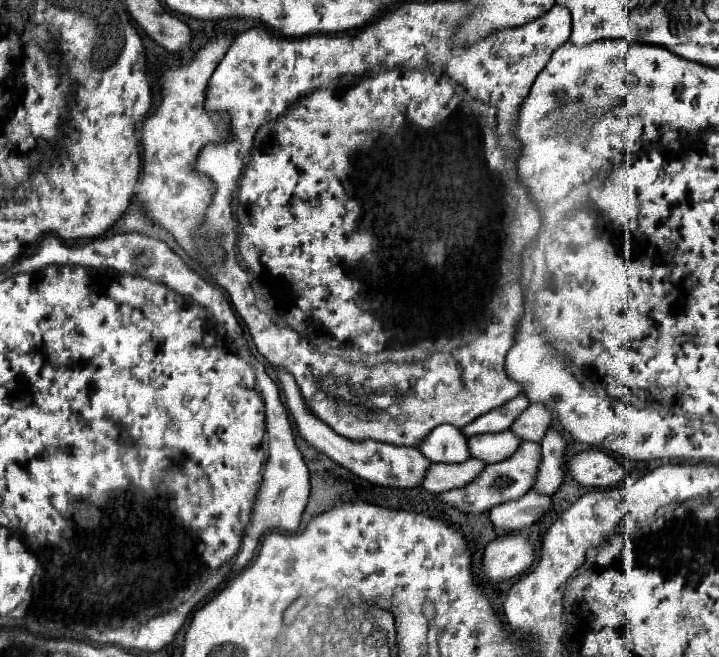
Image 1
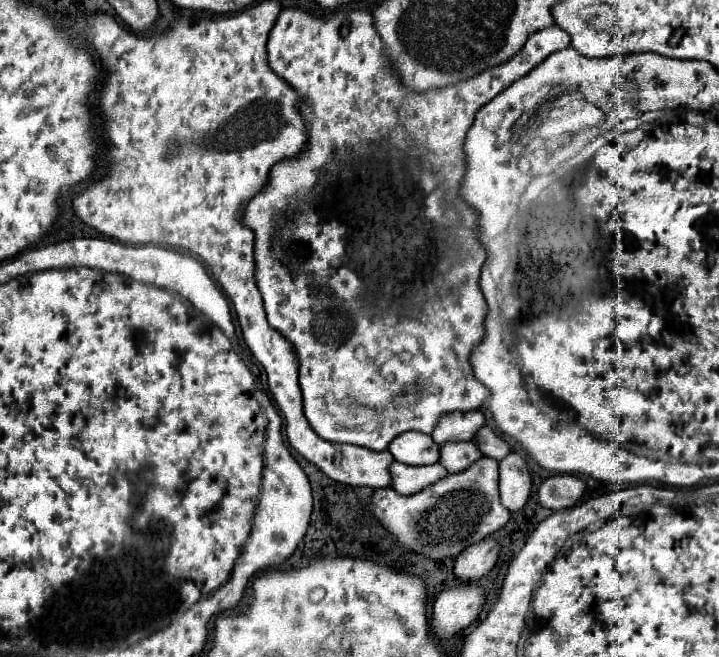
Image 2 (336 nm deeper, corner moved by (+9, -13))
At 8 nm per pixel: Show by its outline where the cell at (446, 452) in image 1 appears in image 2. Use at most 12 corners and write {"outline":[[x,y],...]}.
{"outline":[[406,431],[388,445],[396,461],[432,465],[440,459],[430,435]]}

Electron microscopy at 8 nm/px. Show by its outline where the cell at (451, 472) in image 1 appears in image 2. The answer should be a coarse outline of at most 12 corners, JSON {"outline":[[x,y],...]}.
{"outline":[[394,461],[394,491],[414,495],[446,477],[440,463],[426,467]]}

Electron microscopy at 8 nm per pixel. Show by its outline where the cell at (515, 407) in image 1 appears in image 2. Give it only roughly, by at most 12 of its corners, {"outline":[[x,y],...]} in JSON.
{"outline":[[482,411],[440,417],[432,439],[470,441],[484,425]]}

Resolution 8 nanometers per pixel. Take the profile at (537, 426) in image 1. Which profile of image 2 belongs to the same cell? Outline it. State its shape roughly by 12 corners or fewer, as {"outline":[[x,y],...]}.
{"outline":[[486,425],[474,435],[474,443],[496,461],[510,453],[508,443]]}

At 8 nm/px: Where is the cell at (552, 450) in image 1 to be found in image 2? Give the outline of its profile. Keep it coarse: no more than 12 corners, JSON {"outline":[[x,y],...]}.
{"outline":[[518,453],[500,461],[500,499],[520,511],[532,477]]}

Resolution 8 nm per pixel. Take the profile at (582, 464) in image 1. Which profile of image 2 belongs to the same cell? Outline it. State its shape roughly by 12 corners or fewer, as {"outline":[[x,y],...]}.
{"outline":[[552,475],[538,487],[546,509],[568,509],[584,493],[574,475]]}

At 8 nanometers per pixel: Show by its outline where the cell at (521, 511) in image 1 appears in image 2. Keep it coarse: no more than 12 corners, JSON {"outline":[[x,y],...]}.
{"outline":[[492,537],[472,545],[454,561],[456,579],[486,577],[498,559]]}

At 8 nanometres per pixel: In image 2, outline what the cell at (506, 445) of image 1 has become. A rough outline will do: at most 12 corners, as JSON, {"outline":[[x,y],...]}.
{"outline":[[472,441],[440,445],[440,465],[460,473],[482,453]]}

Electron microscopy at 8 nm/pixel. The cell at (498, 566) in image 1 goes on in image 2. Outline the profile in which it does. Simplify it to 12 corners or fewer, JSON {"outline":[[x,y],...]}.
{"outline":[[476,585],[442,591],[432,631],[448,639],[466,629],[484,605]]}

